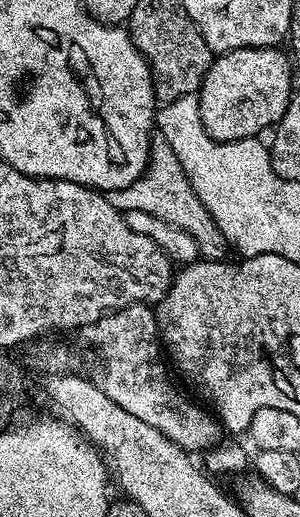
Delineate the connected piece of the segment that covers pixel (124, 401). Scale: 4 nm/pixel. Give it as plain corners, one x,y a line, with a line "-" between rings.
136,302
125,310
113,310
93,325
83,327
82,334
100,353
104,379
99,379
98,384
106,392
106,396
114,400
114,404
126,408
126,412
150,424
150,428
158,428
162,436
166,436
183,450
208,452
221,441
222,423
215,413
211,409
203,410
202,407
195,406
172,383
171,376
164,374
164,366
160,363
162,343
156,328
156,312
151,305

